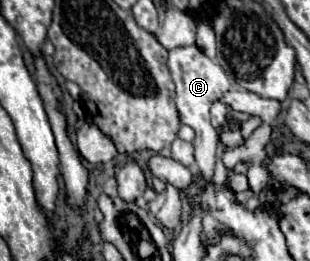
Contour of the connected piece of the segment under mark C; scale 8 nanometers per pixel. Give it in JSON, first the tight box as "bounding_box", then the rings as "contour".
{"bounding_box":[168,44,230,182],"contour":[[[196,44],[168,50],[168,70],[176,86],[176,108],[180,112],[180,120],[182,124],[188,124],[196,130],[196,138],[194,138],[196,164],[200,168],[202,180],[210,182],[214,176],[216,144],[218,144],[218,134],[210,124],[210,106],[216,100],[220,100],[224,92],[230,90],[230,80],[216,62],[212,62],[208,56],[204,56],[204,52],[200,52],[200,48],[196,48]]]}

